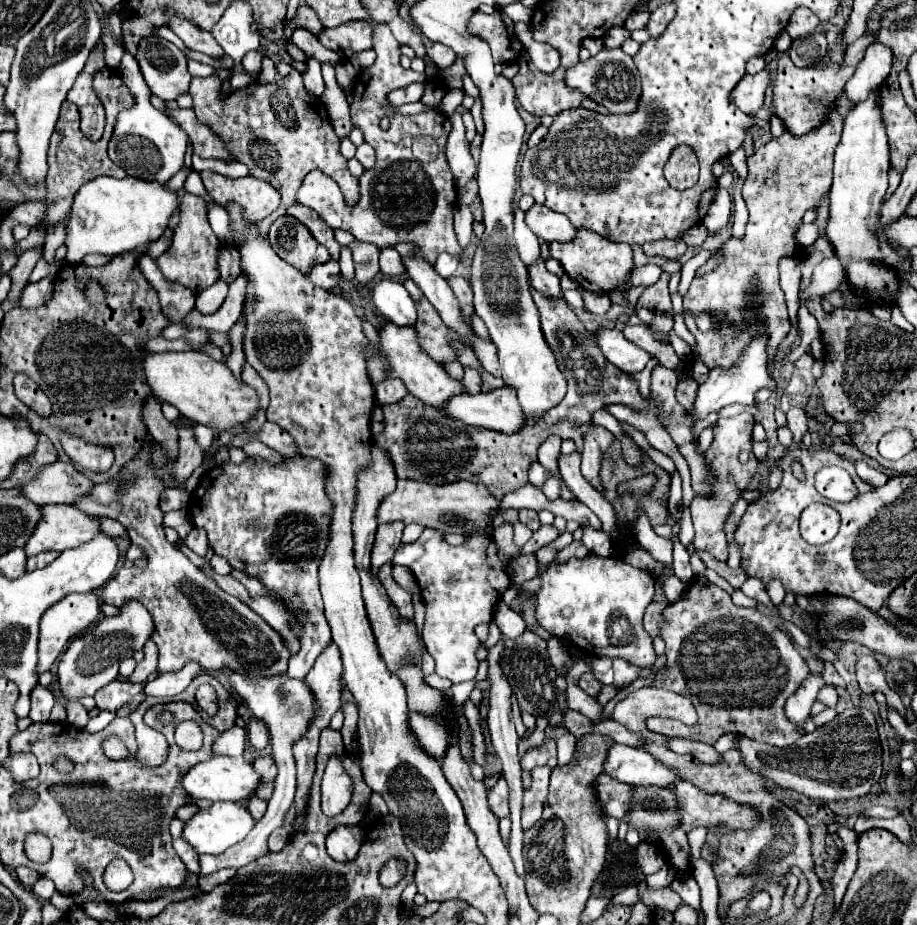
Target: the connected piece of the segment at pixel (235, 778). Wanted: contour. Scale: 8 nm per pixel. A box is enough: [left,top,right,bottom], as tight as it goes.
[182,756,260,800]

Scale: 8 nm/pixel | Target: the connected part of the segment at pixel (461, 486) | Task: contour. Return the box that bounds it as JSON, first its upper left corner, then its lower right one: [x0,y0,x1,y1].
[376,480,500,534]

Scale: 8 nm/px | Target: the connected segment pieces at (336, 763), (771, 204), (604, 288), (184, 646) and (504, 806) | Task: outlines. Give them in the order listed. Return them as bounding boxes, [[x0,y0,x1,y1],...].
[[322,756,352,816],[684,108,842,368],[550,228,634,292],[72,438,290,678],[488,776,510,818]]

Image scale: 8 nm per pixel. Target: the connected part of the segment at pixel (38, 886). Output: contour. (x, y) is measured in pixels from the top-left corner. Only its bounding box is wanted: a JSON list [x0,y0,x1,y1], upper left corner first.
[32,878,56,900]

